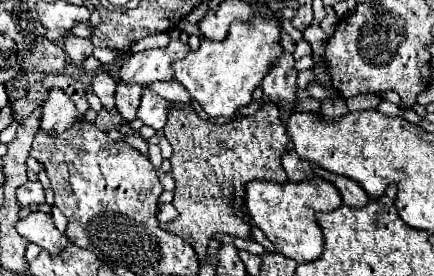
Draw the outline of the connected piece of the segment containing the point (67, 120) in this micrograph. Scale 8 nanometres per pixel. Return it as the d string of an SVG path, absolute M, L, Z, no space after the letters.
M50 88L48 98L44 102L44 114L40 128L46 132L64 132L68 126L72 126L76 120L80 120L80 112L76 110L72 98L60 90Z

